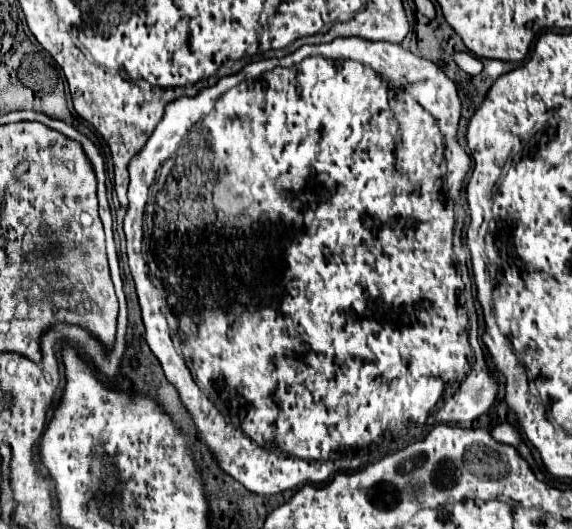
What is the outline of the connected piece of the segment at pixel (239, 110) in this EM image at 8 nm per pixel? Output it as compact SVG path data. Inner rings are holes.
M336 38L328 44L302 46L294 54L282 58L280 64L282 66L278 66L278 60L274 58L270 60L270 70L266 70L262 78L246 78L246 72L242 70L238 74L220 78L220 82L216 82L210 88L202 88L194 98L186 96L186 98L178 98L170 102L166 106L164 118L152 132L152 138L138 152L138 156L130 160L130 166L128 166L130 204L128 204L123 221L128 266L130 266L134 284L136 284L138 302L142 308L142 320L146 326L146 342L150 350L154 352L154 356L160 360L166 378L176 386L182 398L182 404L192 414L202 438L206 440L206 444L218 458L220 468L232 478L236 478L240 484L244 484L250 492L256 492L256 494L278 494L284 490L300 488L304 484L322 484L328 480L330 474L350 470L350 468L356 470L360 466L374 462L376 458L382 458L390 452L396 452L412 444L414 440L422 438L424 422L438 408L442 396L448 398L452 394L442 404L442 408L438 408L438 412L432 414L430 418L432 424L444 422L444 424L466 425L472 423L472 420L488 412L488 408L494 404L498 396L498 380L492 376L479 342L471 283L468 283L464 289L466 283L462 282L462 280L472 281L466 266L467 250L452 252L452 238L454 247L461 248L463 245L463 229L468 221L468 212L459 204L455 204L454 208L446 206L446 200L452 202L452 192L460 192L462 182L470 170L470 156L458 142L458 122L460 122L462 102L458 98L456 84L442 72L440 66L436 66L434 62L426 58L412 54L410 50L404 50L400 44L366 42L364 38ZM462 290L464 290L465 305L469 311L469 342L468 316L458 300ZM170 332L178 334L178 338L184 340L182 342L184 358L174 348ZM470 346L472 346L472 360L470 360L472 364L470 364L470 372L466 374Z

